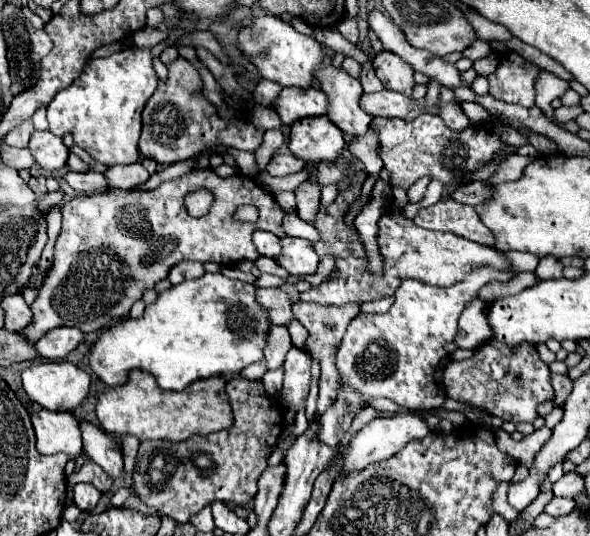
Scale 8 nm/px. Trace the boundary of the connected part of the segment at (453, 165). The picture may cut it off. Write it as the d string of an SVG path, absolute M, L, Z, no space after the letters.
M421 114L411 122L399 118L373 118L373 130L381 144L381 160L391 176L391 186L413 186L423 176L439 180L445 188L451 182L465 186L471 182L469 174L491 162L493 154L503 146L499 134L487 126L453 132L441 118L431 114Z

